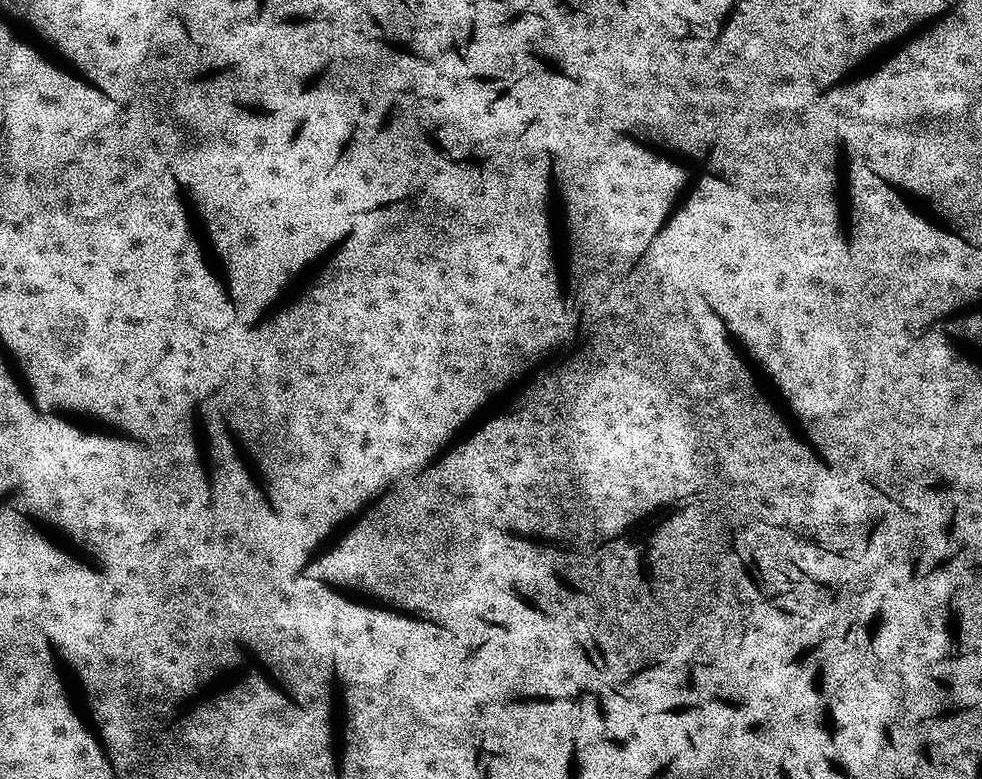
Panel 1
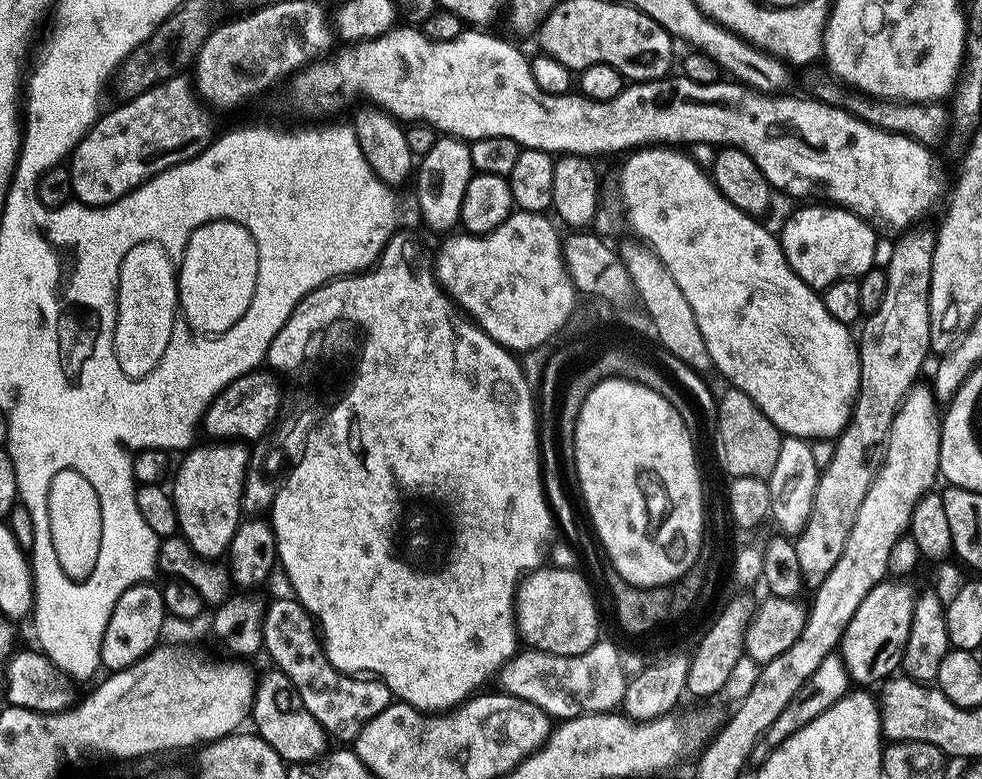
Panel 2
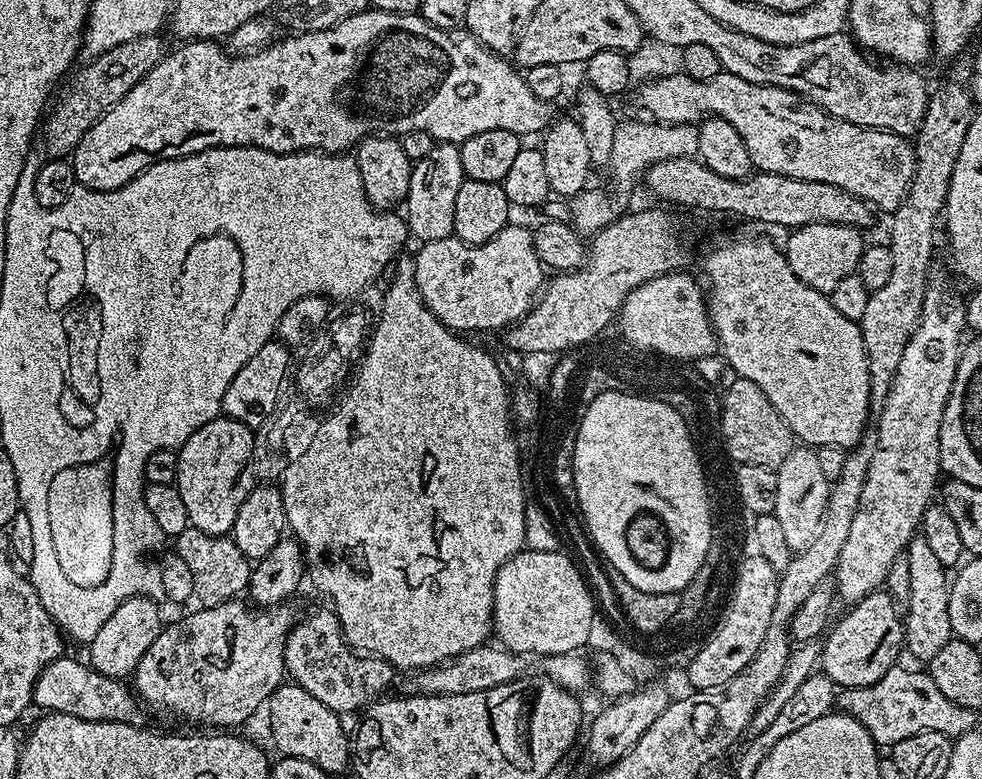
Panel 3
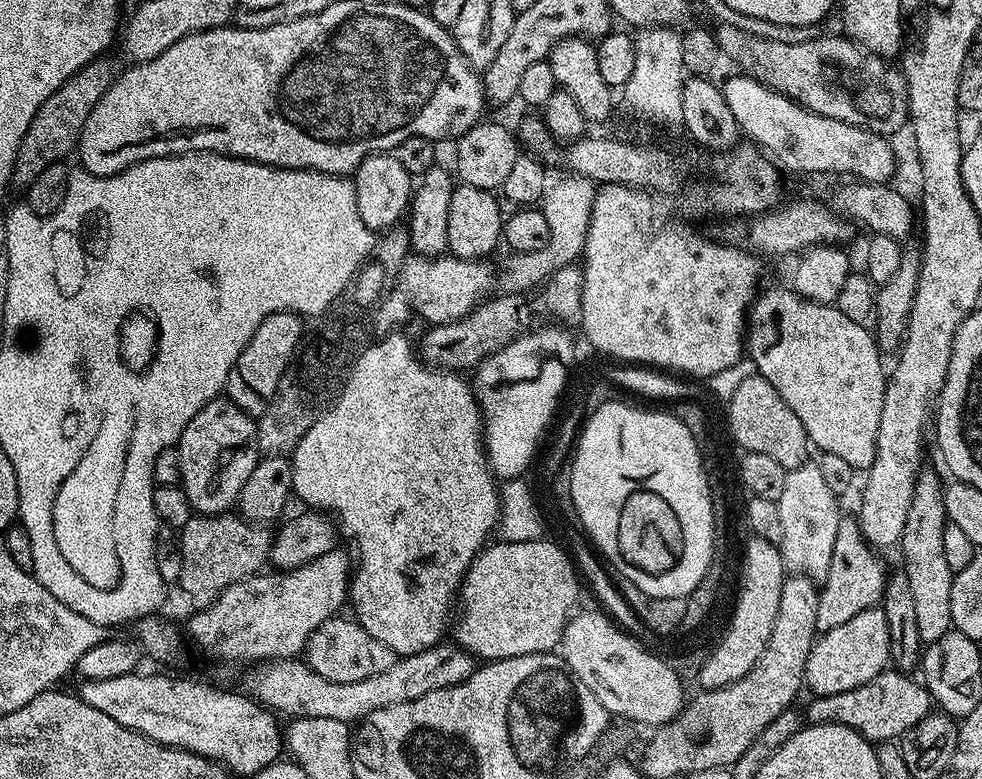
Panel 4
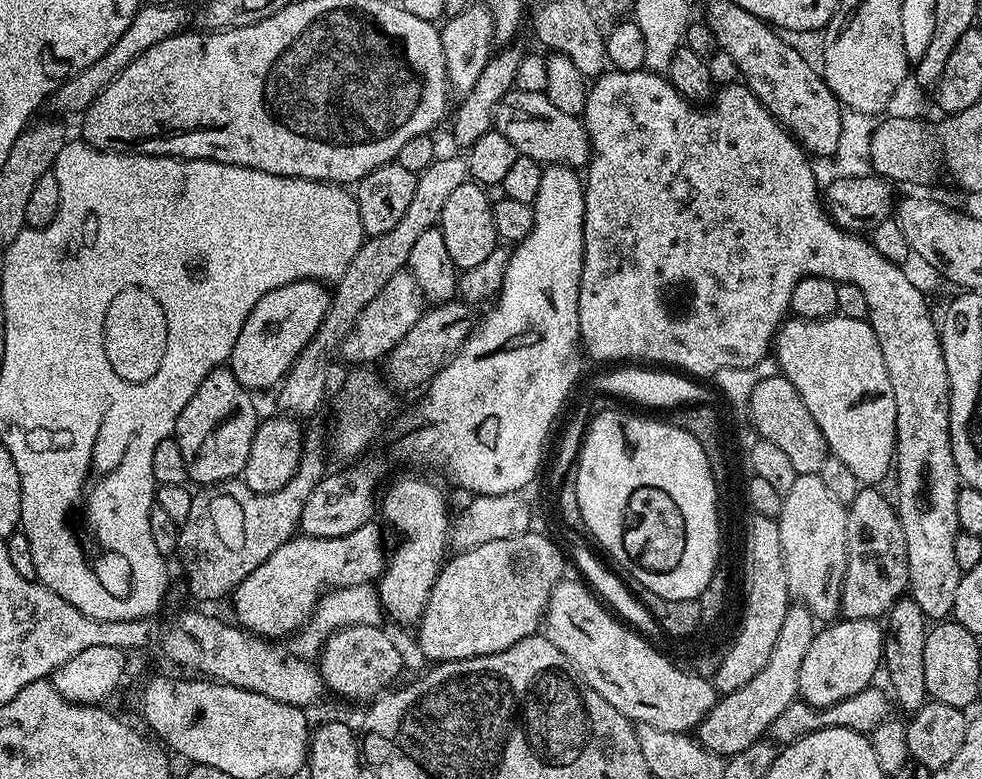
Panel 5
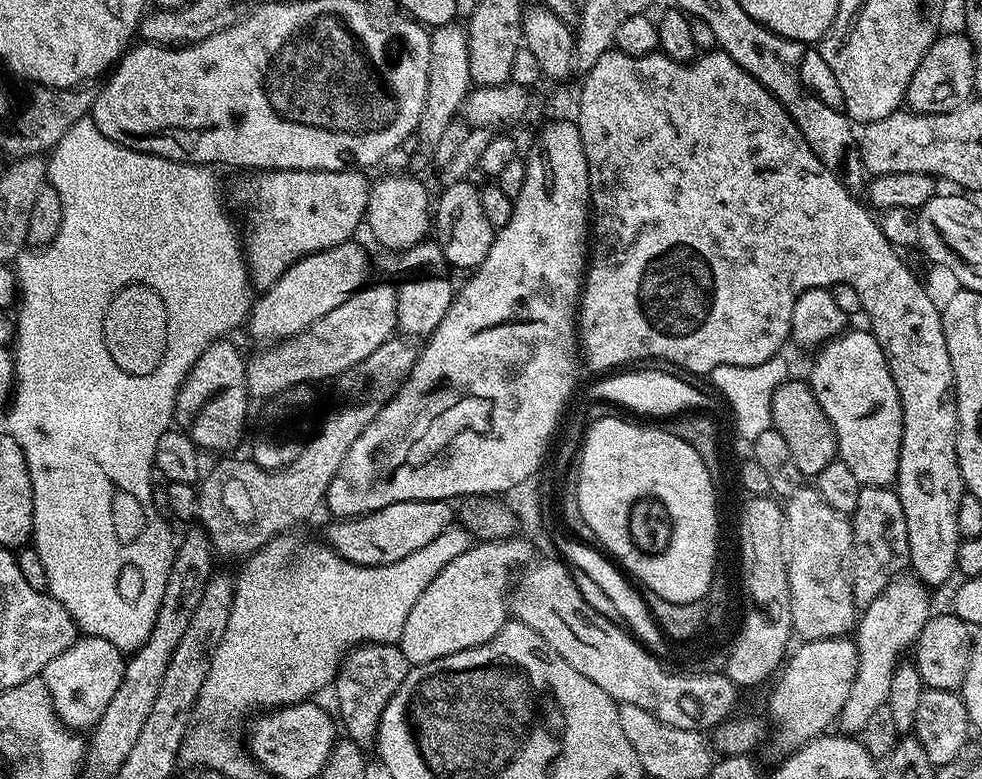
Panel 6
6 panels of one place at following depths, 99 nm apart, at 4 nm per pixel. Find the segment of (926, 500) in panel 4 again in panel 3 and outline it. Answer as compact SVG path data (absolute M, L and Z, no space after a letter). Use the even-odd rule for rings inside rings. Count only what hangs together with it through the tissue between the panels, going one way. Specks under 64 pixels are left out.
M922 535L913 536L908 543L906 558L910 562L910 598L906 602L908 616L906 612L903 617L904 648L907 655L909 652L914 659L927 662L946 646L946 642L954 639L950 626L950 576Z

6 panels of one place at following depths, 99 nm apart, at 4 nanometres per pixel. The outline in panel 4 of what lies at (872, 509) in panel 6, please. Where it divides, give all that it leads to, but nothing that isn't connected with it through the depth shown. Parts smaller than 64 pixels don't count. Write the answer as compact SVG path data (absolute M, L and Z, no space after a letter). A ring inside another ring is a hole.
M841 515L838 522L838 538L834 538L834 554L830 558L830 574L822 582L818 598L817 633L823 634L850 622L854 614L877 607L883 601L884 588L888 585L889 569L884 569L884 560L862 534L860 521L855 515Z

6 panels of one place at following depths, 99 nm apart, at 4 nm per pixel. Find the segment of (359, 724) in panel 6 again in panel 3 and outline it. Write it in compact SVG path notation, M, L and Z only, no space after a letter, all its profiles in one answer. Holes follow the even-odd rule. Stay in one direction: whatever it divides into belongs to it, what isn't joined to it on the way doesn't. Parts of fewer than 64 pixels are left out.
M331 610L312 612L305 620L297 619L293 623L284 643L284 670L291 683L302 686L302 690L314 694L322 706L338 714L359 713L385 693L382 691L391 686L394 675L393 666L388 660L357 654L349 648L336 614Z

